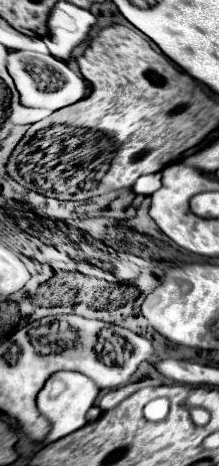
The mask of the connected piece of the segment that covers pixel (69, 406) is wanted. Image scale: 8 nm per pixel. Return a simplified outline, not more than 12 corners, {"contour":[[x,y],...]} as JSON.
{"contour":[[55,372],[35,398],[51,424],[45,444],[87,424],[99,388]]}

